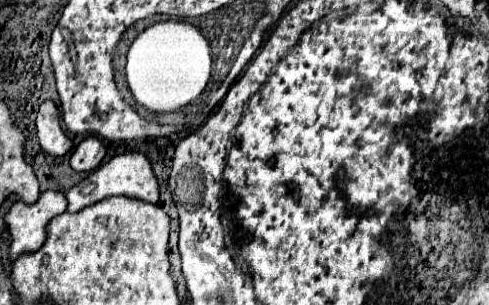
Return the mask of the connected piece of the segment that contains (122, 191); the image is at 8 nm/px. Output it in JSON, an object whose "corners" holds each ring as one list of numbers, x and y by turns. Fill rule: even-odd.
{"corners":[[122,153,122,155,114,155,108,163,100,165,94,173,90,173,86,179,82,179,78,185,74,185,68,193,68,211,76,213,80,209,84,209,84,205,92,205,96,201,102,201,110,195,126,195,126,197,136,197,148,203,158,203,158,181,154,177,154,171,150,167,150,161,146,155,142,153],[84,183,96,183,96,189,90,195,80,195,80,189,84,187]]}

